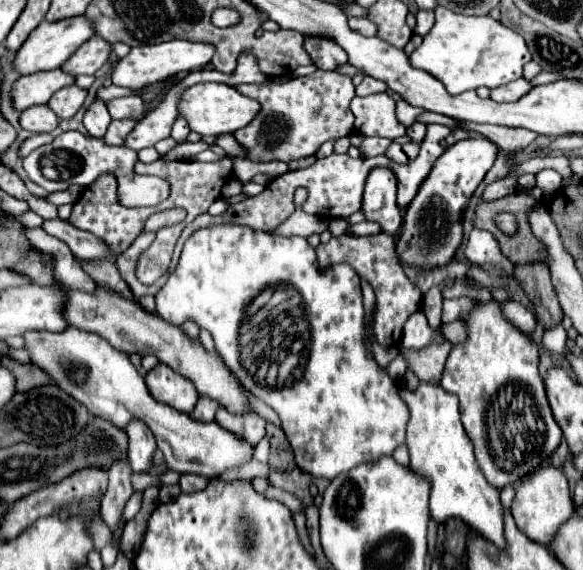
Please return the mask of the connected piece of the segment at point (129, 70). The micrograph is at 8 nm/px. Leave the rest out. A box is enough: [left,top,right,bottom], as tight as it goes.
[111,39,215,89]

